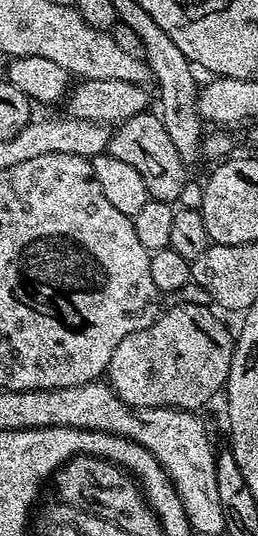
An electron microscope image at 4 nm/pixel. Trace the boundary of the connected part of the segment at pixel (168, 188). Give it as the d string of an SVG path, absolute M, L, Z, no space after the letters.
M151 110L133 114L133 118L114 125L105 152L106 155L136 168L137 174L141 174L141 179L145 181L148 197L153 200L178 201L181 186L185 186L189 179L189 172L181 154L177 154L177 146L173 146L162 119L156 113L154 116Z

